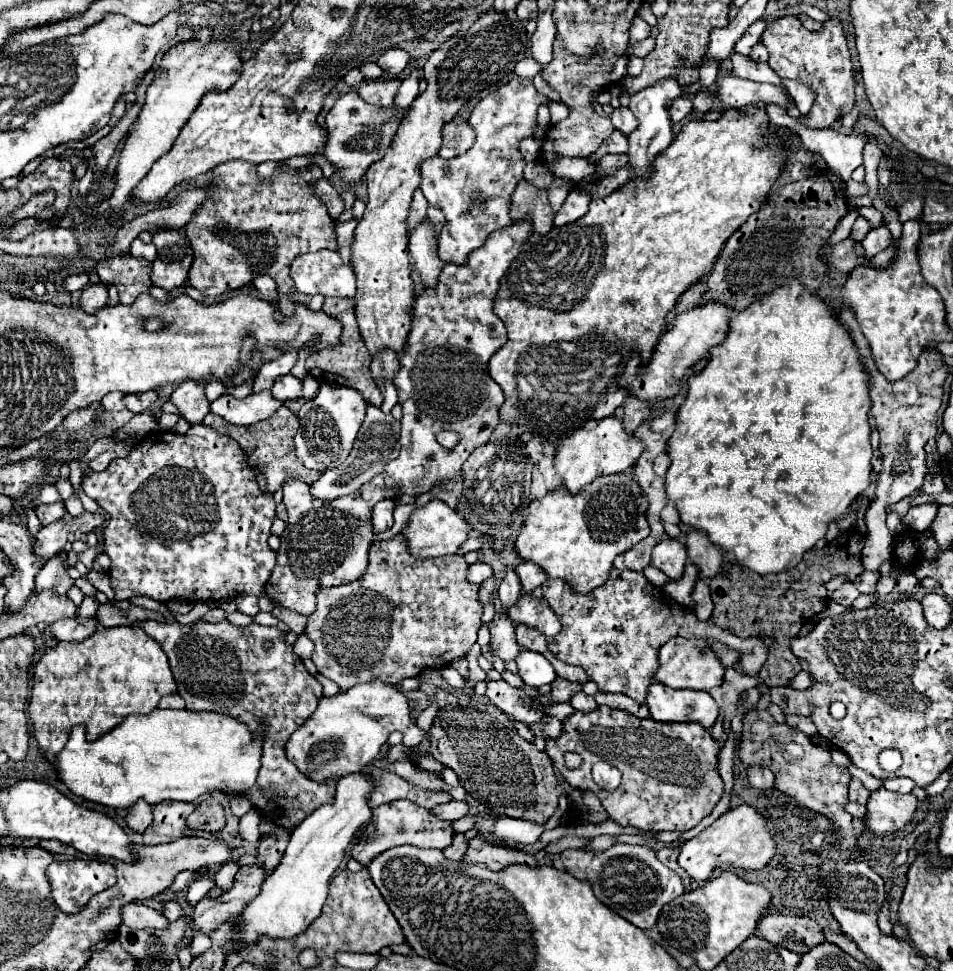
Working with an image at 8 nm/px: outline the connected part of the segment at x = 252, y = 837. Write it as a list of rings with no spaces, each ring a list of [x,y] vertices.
[[[246,813],[242,819],[240,819],[240,835],[242,839],[254,843],[260,839],[260,815],[258,813]]]

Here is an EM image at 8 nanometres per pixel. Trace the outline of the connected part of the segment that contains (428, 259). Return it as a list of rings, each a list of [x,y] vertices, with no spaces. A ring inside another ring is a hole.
[[[420,223],[410,233],[410,245],[408,245],[412,257],[416,259],[416,271],[420,275],[420,281],[424,287],[434,287],[438,283],[440,275],[440,259],[438,259],[438,249],[436,249],[436,235],[430,223]]]

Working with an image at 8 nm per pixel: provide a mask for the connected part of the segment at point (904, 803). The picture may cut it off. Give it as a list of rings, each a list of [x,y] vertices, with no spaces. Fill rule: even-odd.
[[[880,787],[872,791],[872,795],[868,797],[866,803],[868,811],[864,815],[864,821],[874,835],[878,837],[892,835],[912,823],[916,807],[918,807],[918,799],[912,793],[900,795]]]

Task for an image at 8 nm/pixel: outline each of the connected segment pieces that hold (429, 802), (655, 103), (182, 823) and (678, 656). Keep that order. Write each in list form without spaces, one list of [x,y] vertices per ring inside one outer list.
[[[370,765],[368,769],[362,769],[364,775],[372,777],[372,797],[368,797],[368,803],[372,807],[376,805],[384,805],[384,803],[390,803],[390,801],[396,801],[396,799],[408,799],[420,807],[426,807],[426,809],[432,809],[440,803],[448,803],[452,801],[452,795],[448,791],[428,791],[428,789],[422,789],[406,779],[402,779],[400,775],[392,773],[392,771],[384,771],[384,769],[378,769],[374,765]]]
[[[664,79],[658,85],[648,87],[648,89],[644,89],[644,91],[630,97],[628,107],[636,115],[636,119],[640,121],[640,127],[628,137],[628,143],[630,143],[628,167],[632,171],[632,179],[642,179],[642,177],[648,179],[652,163],[672,143],[674,133],[672,133],[672,123],[670,123],[670,115],[668,115],[668,109],[666,109],[666,101],[676,99],[680,95],[684,95],[682,87],[674,79]]]
[[[164,801],[154,805],[152,825],[140,837],[132,841],[140,845],[160,845],[184,835],[202,833],[202,831],[192,831],[186,827],[186,817],[194,811],[194,807],[196,803],[182,803],[182,801]]]
[[[672,639],[660,649],[660,669],[654,675],[654,681],[672,687],[672,689],[694,689],[694,691],[710,691],[712,687],[722,685],[724,681],[724,665],[712,651],[712,641],[704,639]]]

